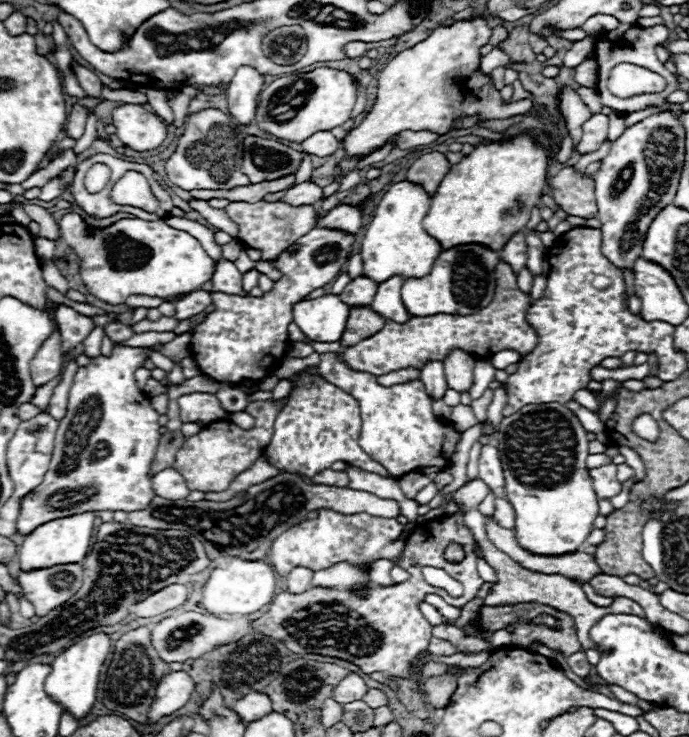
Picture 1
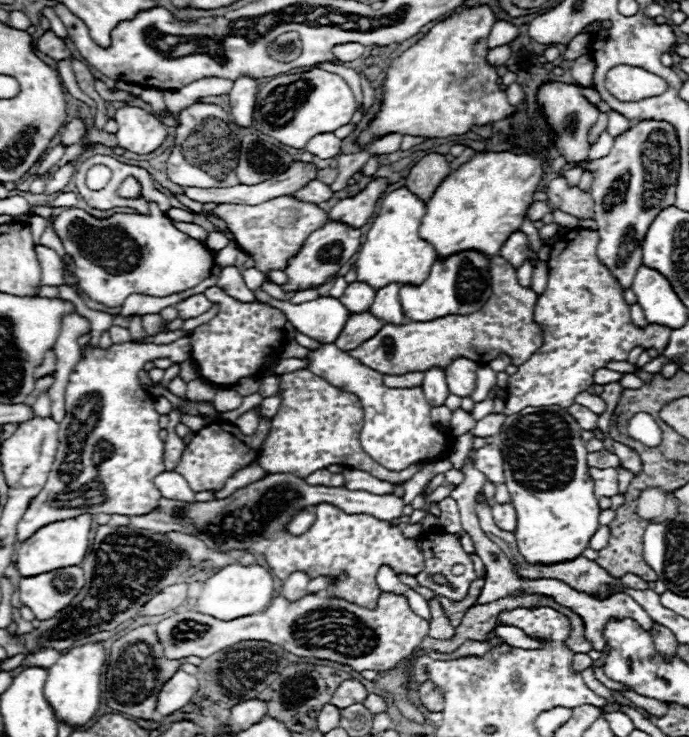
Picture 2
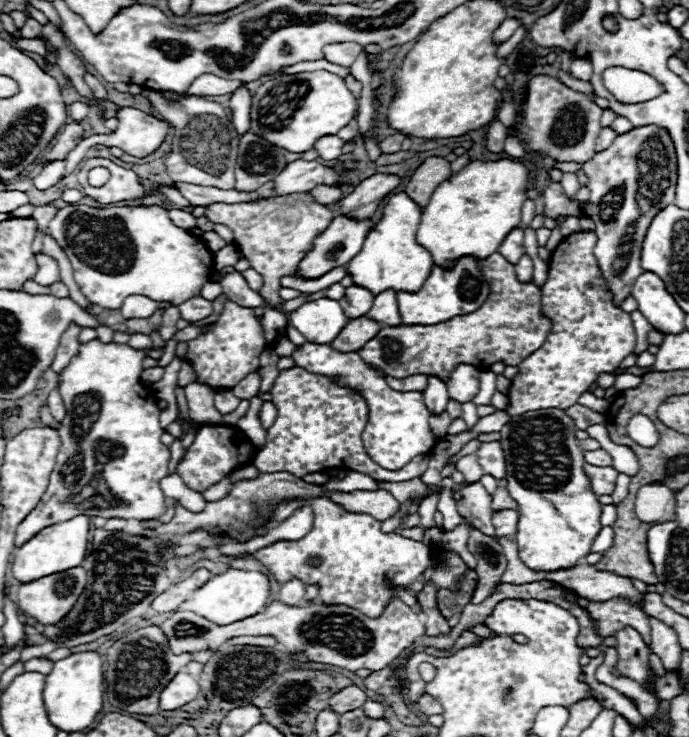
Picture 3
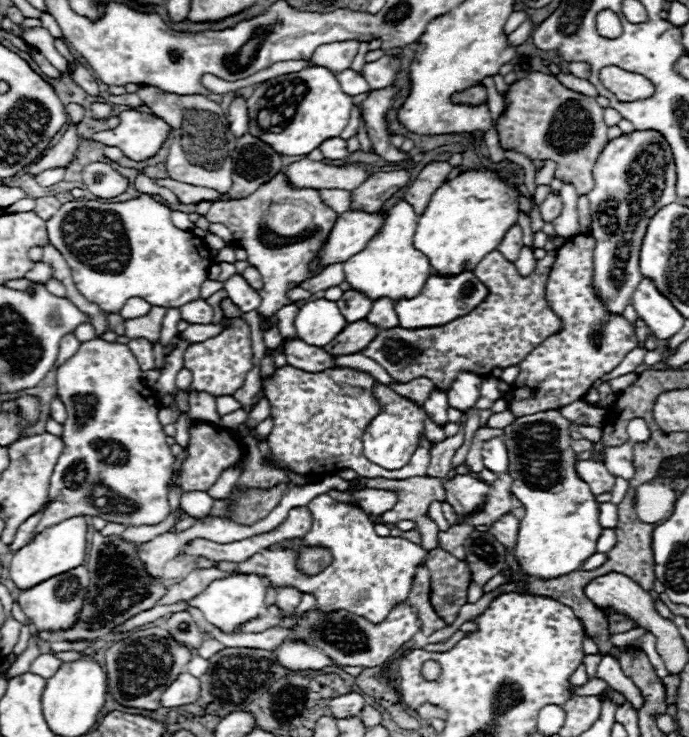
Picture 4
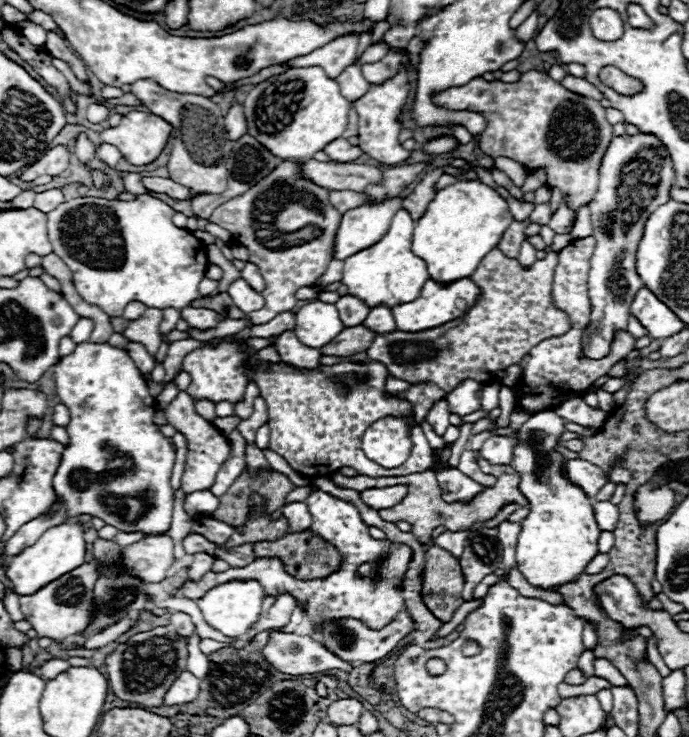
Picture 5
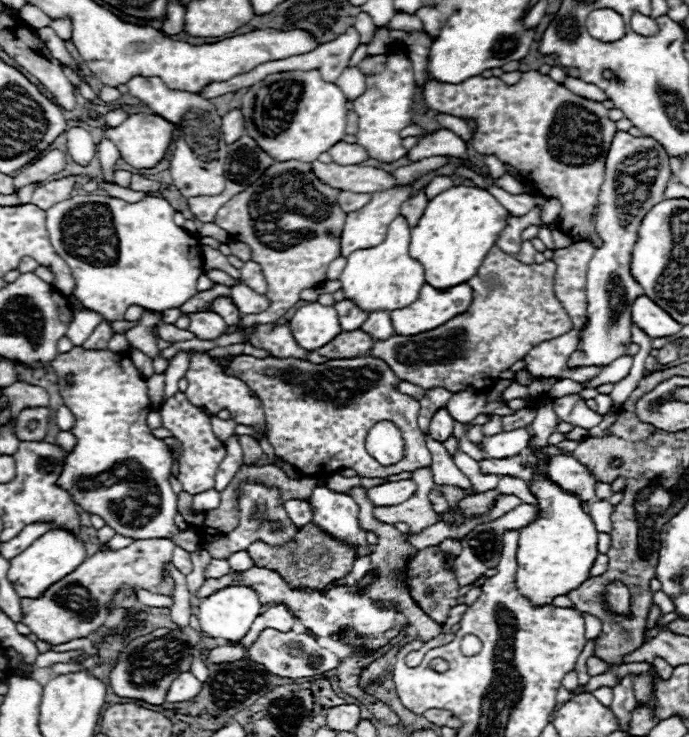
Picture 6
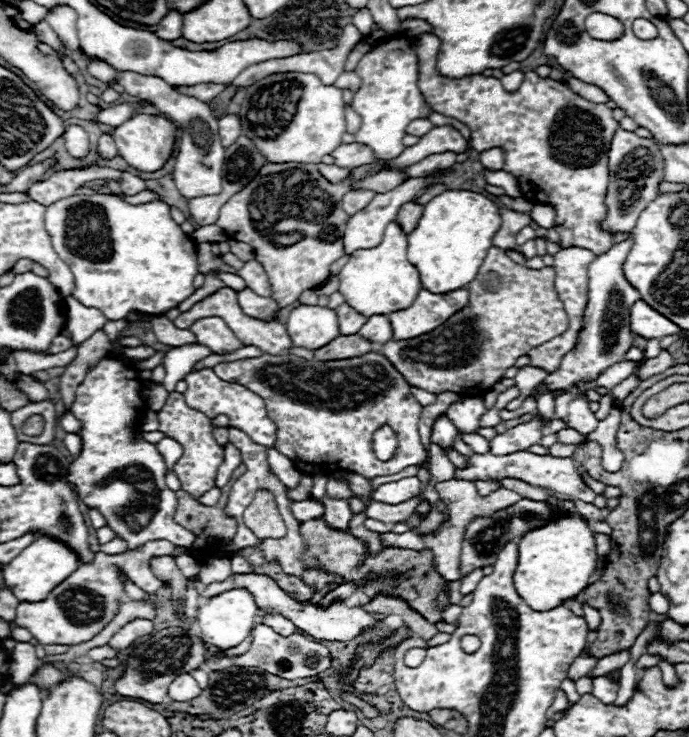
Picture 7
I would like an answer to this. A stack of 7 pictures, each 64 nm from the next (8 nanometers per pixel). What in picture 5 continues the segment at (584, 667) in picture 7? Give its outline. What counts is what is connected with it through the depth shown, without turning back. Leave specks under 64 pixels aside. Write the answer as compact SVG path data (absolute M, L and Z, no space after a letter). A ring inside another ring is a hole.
M596 658L596 662L594 662L594 674L600 676L600 678L606 678L612 686L628 686L628 680L606 658Z

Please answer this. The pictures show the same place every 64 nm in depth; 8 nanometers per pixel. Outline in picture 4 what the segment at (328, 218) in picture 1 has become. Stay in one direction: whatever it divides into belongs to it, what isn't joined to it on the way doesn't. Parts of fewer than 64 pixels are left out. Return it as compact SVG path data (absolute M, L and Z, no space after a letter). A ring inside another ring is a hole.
M404 170L394 172L378 172L372 174L364 184L352 190L352 206L350 210L364 210L364 212L378 212L382 204L394 196L402 186L406 186L410 174Z

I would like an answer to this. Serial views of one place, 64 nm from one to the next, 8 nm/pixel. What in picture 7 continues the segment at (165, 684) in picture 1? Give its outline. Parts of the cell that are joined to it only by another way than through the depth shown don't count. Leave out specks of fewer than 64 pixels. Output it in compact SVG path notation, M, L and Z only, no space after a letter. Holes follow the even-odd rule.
M180 674L180 678L176 678L168 690L168 698L174 702L188 702L196 696L200 696L200 686L198 682L190 676L190 674Z

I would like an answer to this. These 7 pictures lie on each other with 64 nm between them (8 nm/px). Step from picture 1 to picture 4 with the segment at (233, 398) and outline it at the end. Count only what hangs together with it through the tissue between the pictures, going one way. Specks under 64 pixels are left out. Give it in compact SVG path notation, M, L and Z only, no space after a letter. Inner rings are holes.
M220 396L220 398L216 398L216 410L218 410L218 414L220 416L224 416L224 414L230 414L230 412L234 412L234 410L238 410L240 408L240 402L236 400L236 398L232 398L232 396Z

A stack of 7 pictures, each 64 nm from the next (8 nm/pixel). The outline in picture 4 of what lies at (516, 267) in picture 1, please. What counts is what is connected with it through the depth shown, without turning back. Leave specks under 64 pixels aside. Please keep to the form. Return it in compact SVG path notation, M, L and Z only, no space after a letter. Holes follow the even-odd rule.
M518 224L508 230L508 234L504 236L504 242L500 242L498 250L504 254L504 258L508 258L510 262L516 262L520 250L522 250L522 228Z

